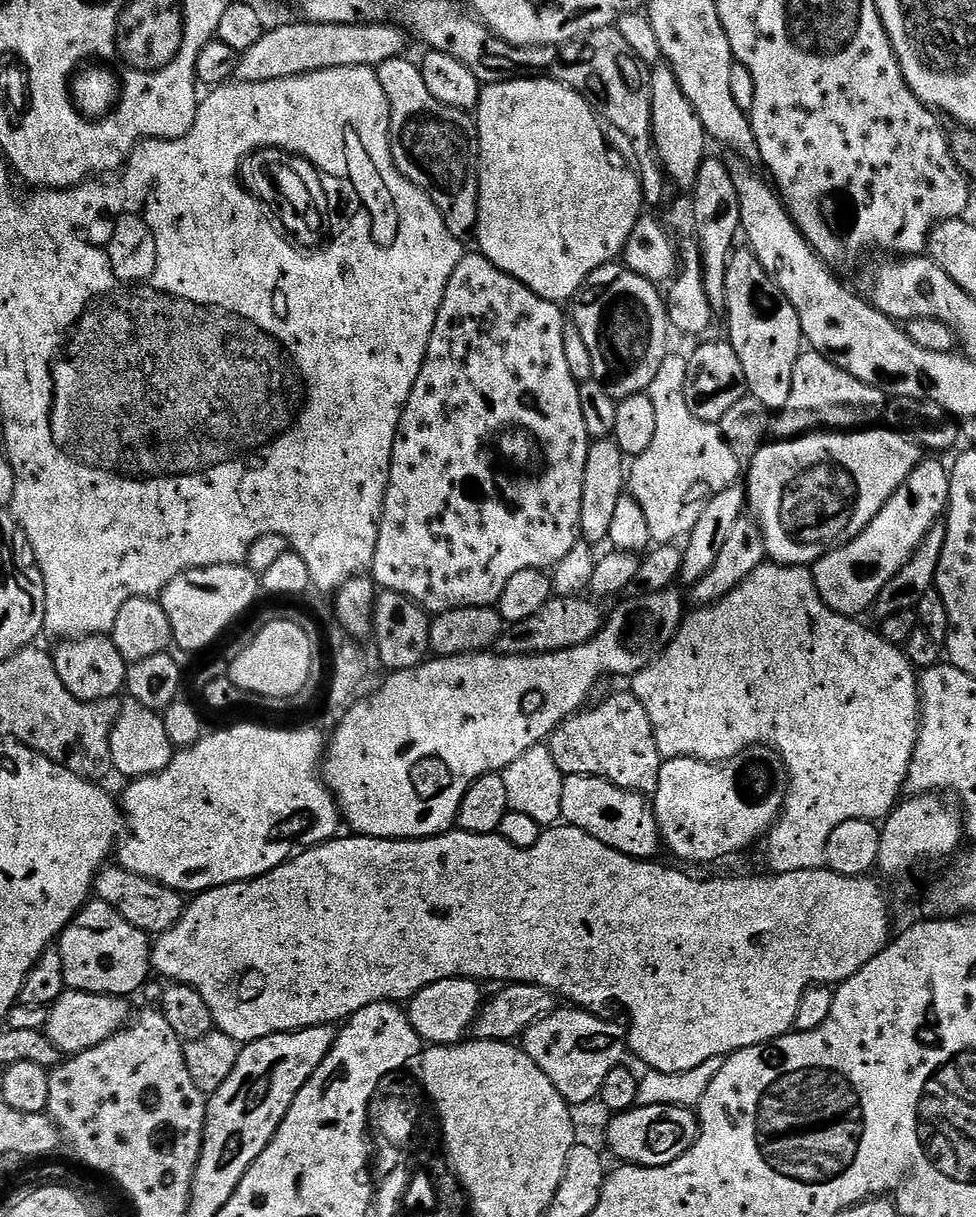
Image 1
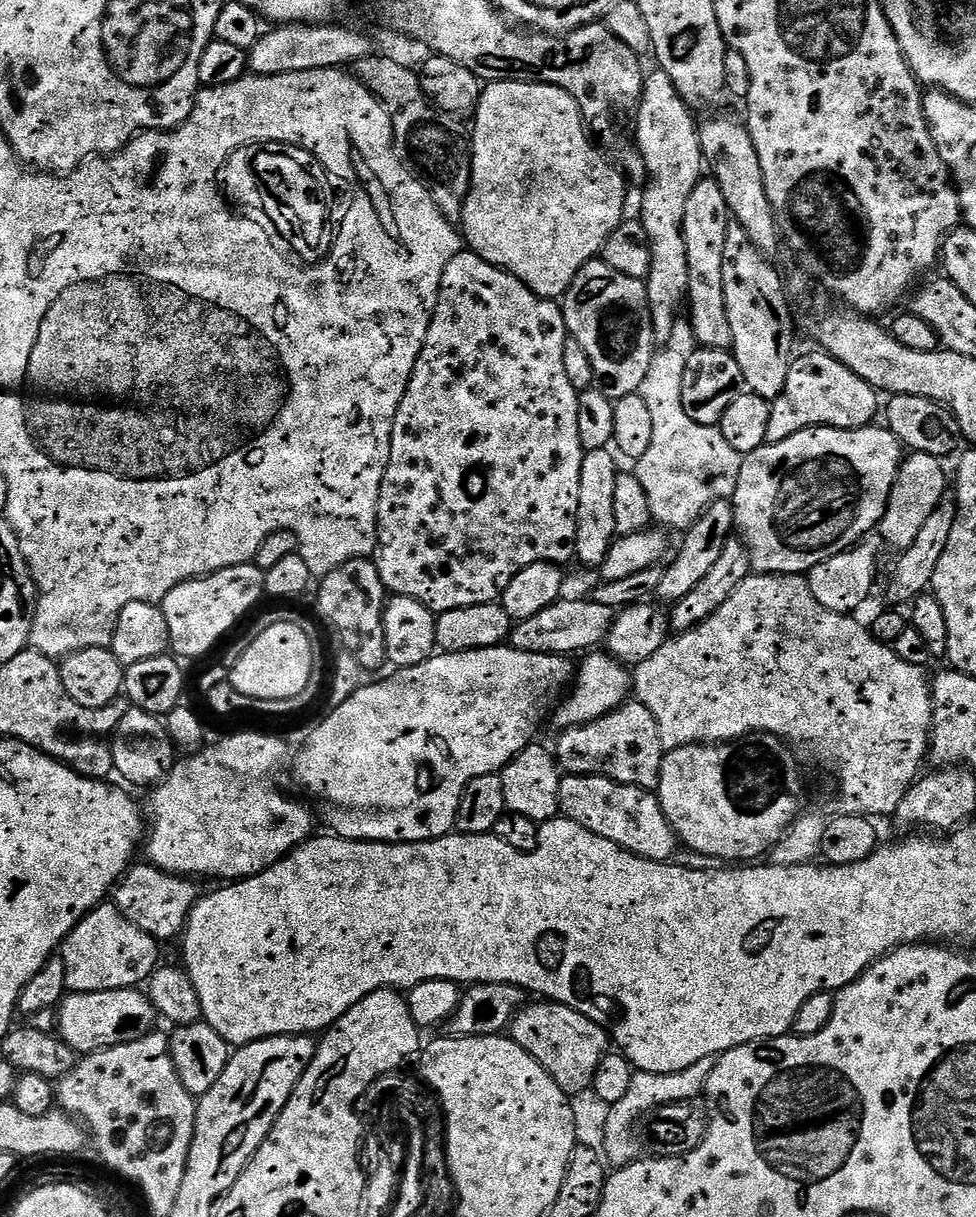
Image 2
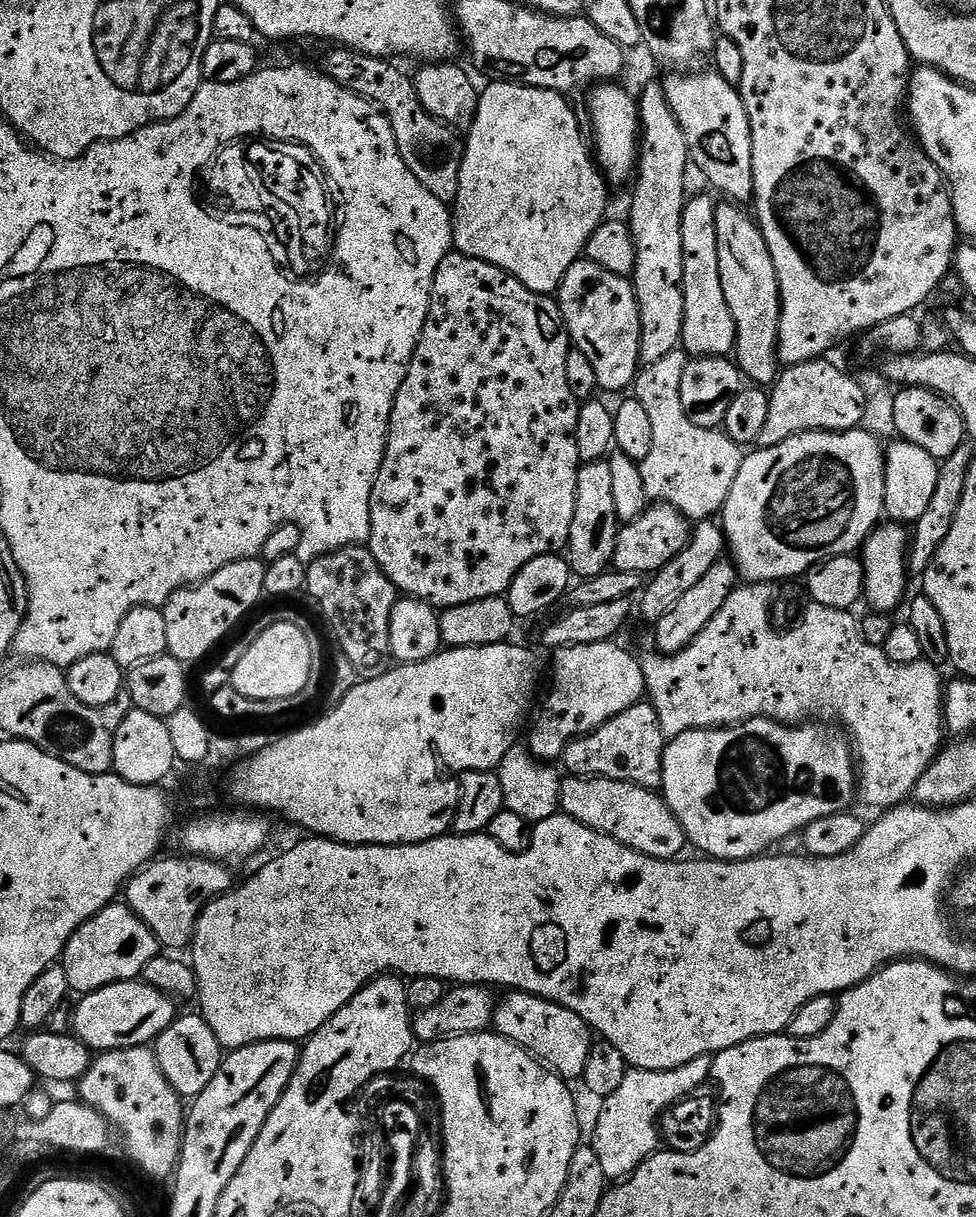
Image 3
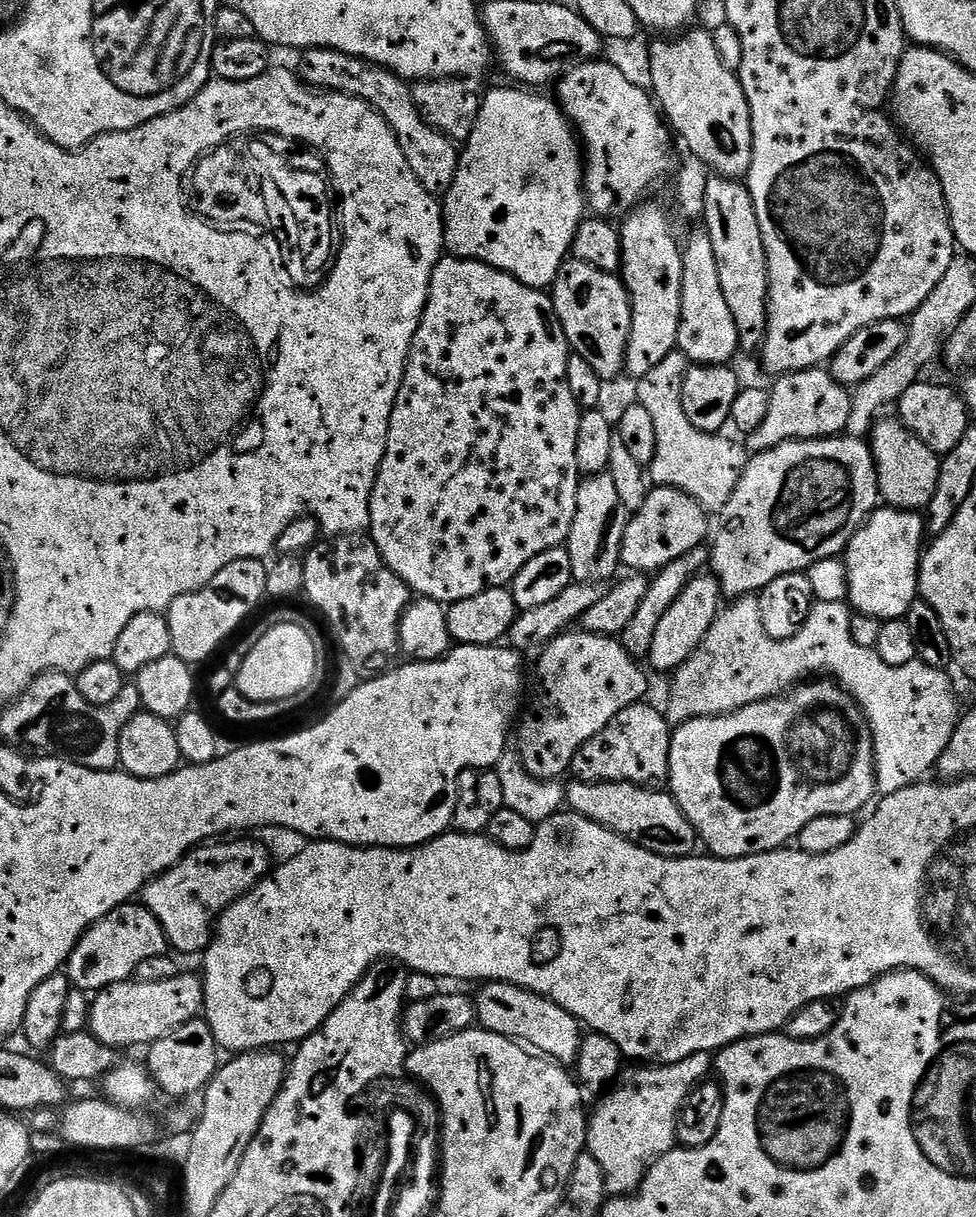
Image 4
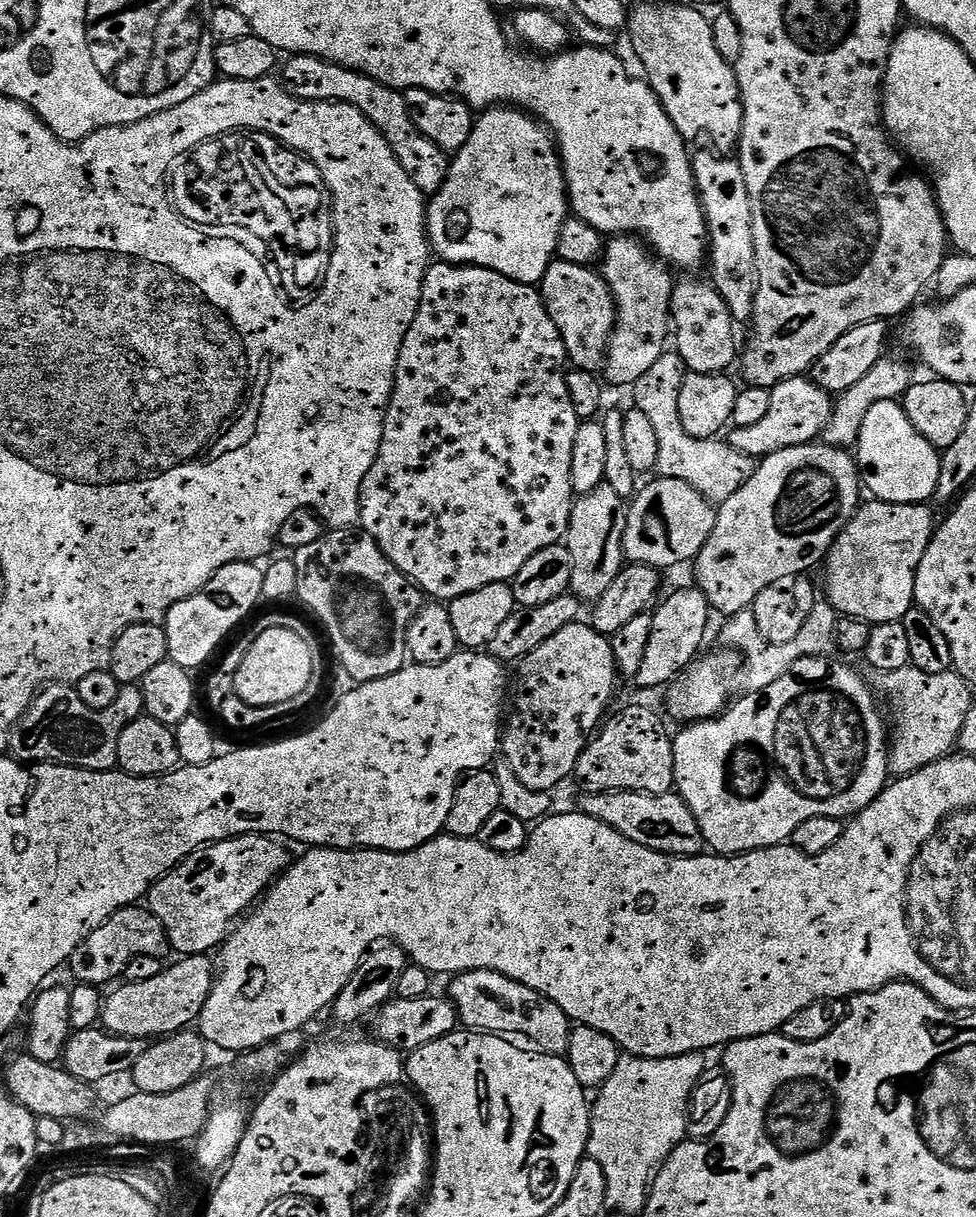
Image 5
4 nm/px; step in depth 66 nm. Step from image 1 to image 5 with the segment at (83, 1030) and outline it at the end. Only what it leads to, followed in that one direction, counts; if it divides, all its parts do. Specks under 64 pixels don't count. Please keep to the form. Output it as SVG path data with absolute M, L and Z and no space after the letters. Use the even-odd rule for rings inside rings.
M207 955L186 956L177 959L177 964L169 963L158 978L146 978L145 980L133 980L124 982L121 988L116 988L112 993L107 993L102 1004L102 1024L107 1031L116 1036L132 1036L135 1040L147 1041L149 1038L163 1038L171 1036L173 1032L187 1029L195 1025L200 1019L200 1011L206 1002L206 998L212 992L214 983L214 964L208 961Z

